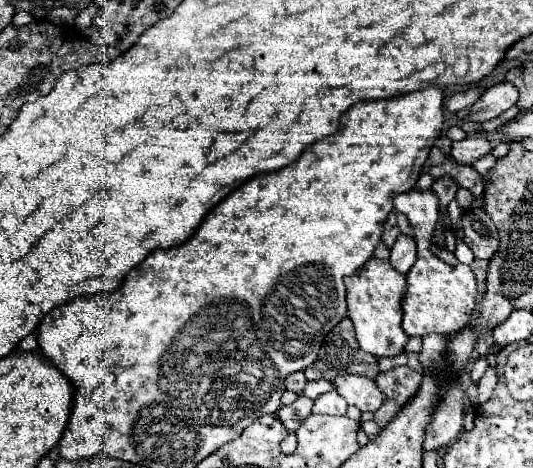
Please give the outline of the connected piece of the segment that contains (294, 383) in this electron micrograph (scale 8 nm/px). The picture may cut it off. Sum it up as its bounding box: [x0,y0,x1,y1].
[286,372,306,394]

